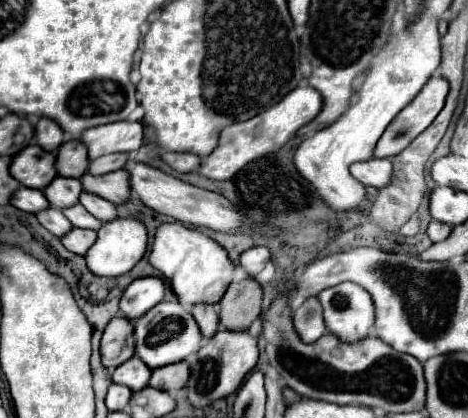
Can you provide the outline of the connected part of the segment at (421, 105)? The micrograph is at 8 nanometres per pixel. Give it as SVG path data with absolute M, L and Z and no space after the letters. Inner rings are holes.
M435 75L431 77L419 95L389 123L389 129L381 135L375 157L399 155L419 133L423 133L445 105L449 83Z

